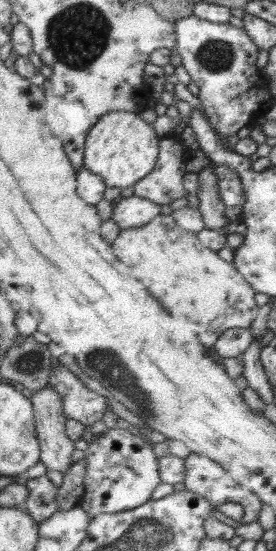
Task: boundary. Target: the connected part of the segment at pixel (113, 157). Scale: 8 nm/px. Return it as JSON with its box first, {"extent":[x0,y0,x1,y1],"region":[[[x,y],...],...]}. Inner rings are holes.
{"extent":[83,112,160,188],"region":[[[109,112],[98,119],[96,124],[88,131],[85,138],[83,166],[90,172],[96,173],[108,187],[128,188],[144,178],[155,167],[159,155],[160,136],[153,125],[144,121],[138,113],[134,112]]]}

